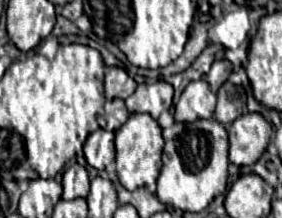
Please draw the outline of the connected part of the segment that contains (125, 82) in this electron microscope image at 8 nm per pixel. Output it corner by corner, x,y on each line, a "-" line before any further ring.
105,68
104,95
107,100
129,98
137,88
137,82
123,68

